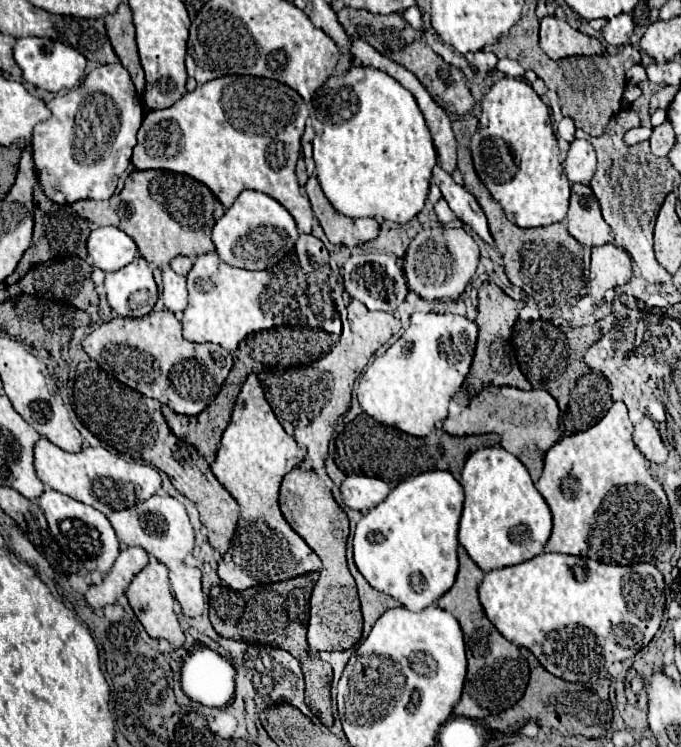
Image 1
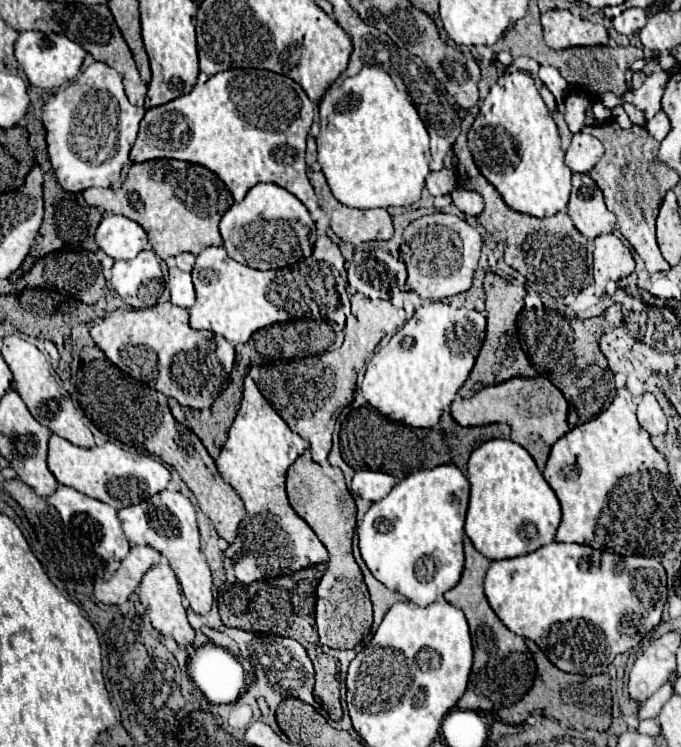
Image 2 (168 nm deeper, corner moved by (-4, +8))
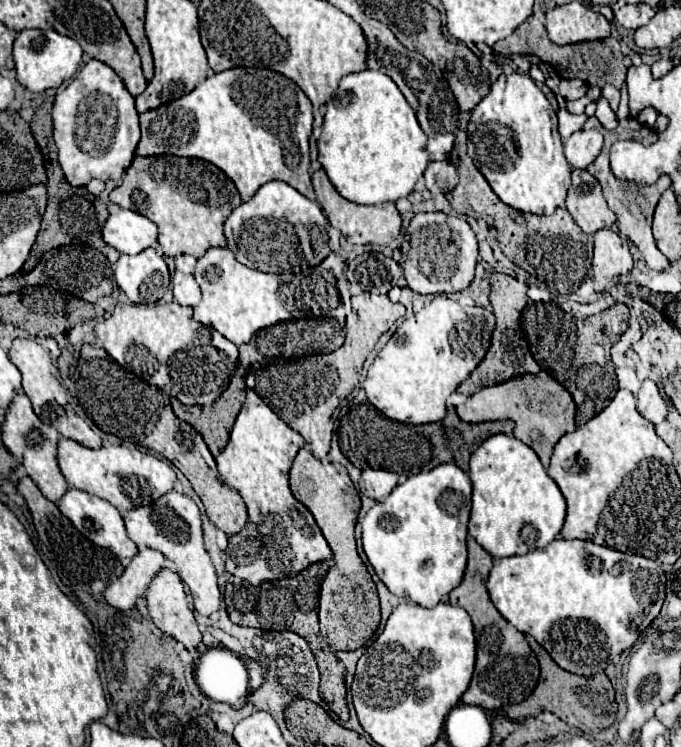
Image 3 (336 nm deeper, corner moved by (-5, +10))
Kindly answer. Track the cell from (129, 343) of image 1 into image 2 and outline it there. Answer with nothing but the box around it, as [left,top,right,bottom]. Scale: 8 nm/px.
[90,303,234,409]

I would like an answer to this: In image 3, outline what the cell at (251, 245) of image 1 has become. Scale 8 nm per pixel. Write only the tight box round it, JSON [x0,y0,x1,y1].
[225,181,329,273]

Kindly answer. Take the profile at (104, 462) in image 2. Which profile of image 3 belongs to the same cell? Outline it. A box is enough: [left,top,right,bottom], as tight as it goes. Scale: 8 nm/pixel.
[57,437,177,511]

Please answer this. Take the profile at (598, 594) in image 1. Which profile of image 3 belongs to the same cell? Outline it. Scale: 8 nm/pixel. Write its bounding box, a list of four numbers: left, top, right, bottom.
[487,537,665,677]

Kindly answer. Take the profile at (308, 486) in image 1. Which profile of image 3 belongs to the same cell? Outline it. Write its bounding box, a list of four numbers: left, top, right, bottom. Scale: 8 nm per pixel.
[291,449,381,651]

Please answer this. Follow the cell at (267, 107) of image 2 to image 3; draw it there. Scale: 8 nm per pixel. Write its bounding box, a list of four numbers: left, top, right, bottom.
[137,67,315,201]

